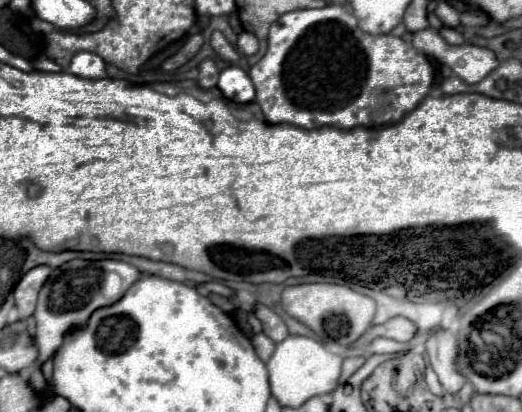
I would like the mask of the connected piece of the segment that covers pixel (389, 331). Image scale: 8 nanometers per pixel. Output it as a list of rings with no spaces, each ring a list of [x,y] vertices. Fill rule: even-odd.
[[[396,316],[392,320],[388,320],[386,324],[380,324],[380,326],[372,326],[368,332],[366,332],[366,340],[372,340],[372,338],[392,338],[392,340],[398,340],[398,342],[408,342],[414,338],[414,334],[418,332],[418,324],[404,318],[404,316]]]

